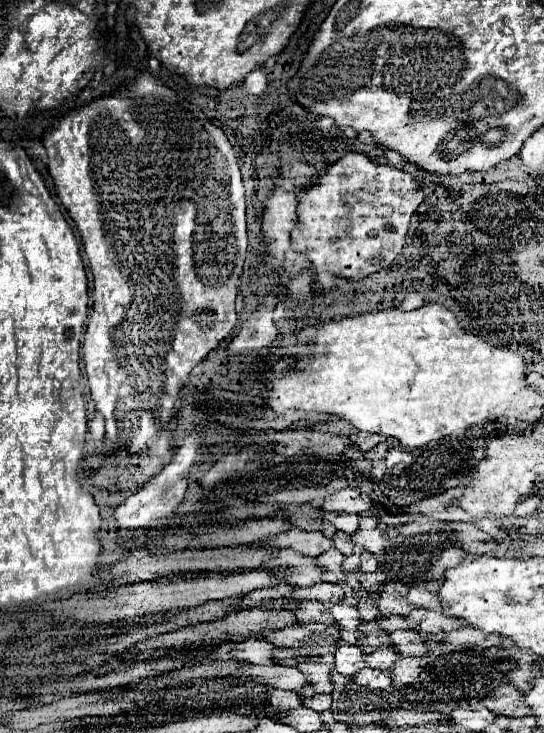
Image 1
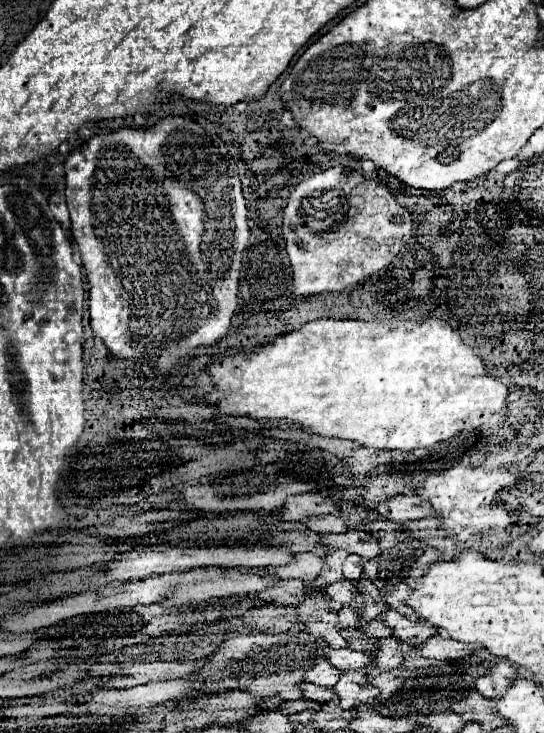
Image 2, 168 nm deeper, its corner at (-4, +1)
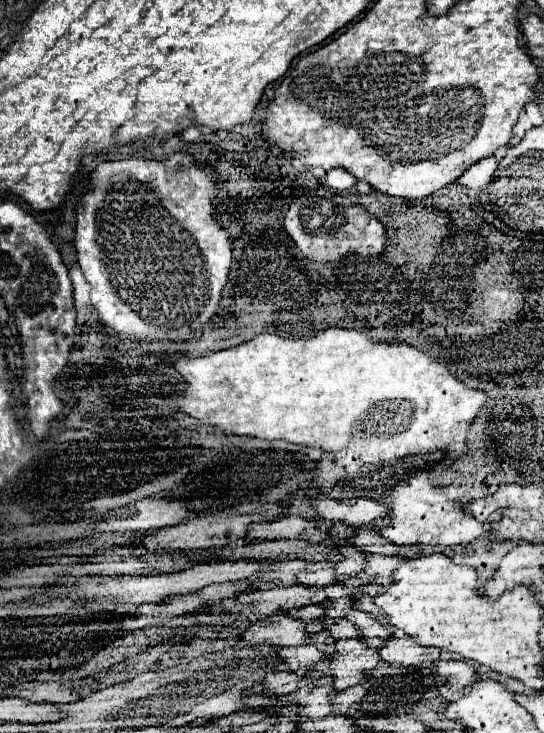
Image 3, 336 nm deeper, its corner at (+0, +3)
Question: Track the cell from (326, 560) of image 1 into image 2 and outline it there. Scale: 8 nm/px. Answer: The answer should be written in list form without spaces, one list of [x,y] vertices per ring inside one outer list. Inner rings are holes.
[[[302,552],[302,554],[294,554],[292,560],[286,566],[276,566],[276,568],[266,568],[270,570],[274,576],[282,578],[282,580],[290,580],[290,578],[300,578],[300,580],[314,580],[320,570],[324,568],[322,558],[314,556],[312,552]]]

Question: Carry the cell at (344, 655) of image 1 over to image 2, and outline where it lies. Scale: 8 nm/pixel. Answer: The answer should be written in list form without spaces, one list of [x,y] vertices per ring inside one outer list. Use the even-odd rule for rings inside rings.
[[[328,660],[318,662],[304,674],[304,682],[312,682],[316,686],[334,686],[340,678],[340,670],[336,670]]]

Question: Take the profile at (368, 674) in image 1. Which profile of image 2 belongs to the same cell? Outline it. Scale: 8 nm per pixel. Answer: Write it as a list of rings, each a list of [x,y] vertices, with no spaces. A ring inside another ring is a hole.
[[[354,670],[354,672],[342,672],[340,680],[332,686],[336,692],[336,698],[340,700],[342,708],[352,708],[362,704],[364,700],[370,700],[370,692],[374,692],[374,686],[368,682],[364,672]]]

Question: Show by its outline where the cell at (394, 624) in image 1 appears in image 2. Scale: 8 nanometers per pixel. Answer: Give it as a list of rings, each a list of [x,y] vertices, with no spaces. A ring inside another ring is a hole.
[[[372,620],[372,622],[366,622],[362,626],[358,626],[358,630],[362,630],[368,638],[386,638],[390,634],[388,626],[384,626],[382,622],[378,620]]]

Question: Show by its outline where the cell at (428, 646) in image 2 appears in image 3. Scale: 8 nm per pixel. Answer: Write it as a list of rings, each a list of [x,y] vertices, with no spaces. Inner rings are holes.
[[[410,636],[390,638],[382,648],[380,656],[384,662],[398,666],[418,666],[422,662],[436,662],[440,658],[440,648],[422,646]]]

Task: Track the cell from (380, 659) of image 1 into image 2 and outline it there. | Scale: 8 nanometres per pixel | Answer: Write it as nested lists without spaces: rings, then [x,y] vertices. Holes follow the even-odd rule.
[[[348,648],[328,650],[324,658],[338,670],[360,670],[362,666],[368,666],[368,662],[372,662],[372,656],[366,656],[362,652],[354,652]]]

